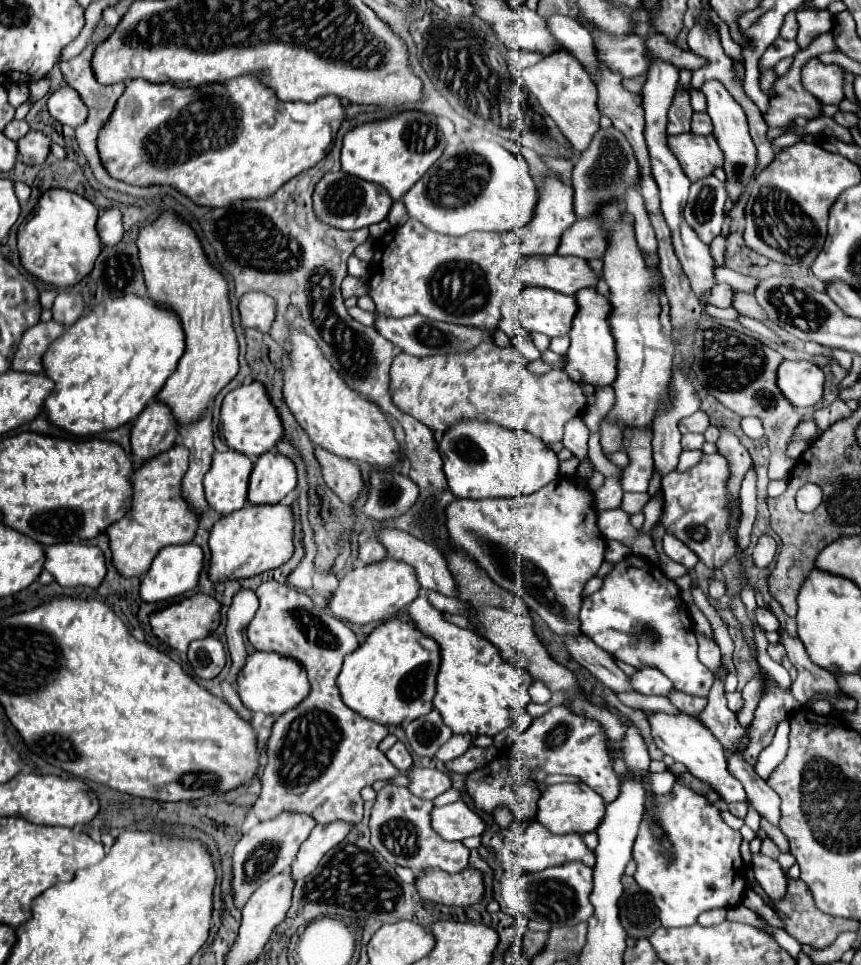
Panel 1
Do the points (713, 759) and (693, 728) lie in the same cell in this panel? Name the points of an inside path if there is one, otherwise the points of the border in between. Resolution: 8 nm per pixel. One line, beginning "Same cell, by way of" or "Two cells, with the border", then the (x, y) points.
Same cell, by way of (696, 746)

